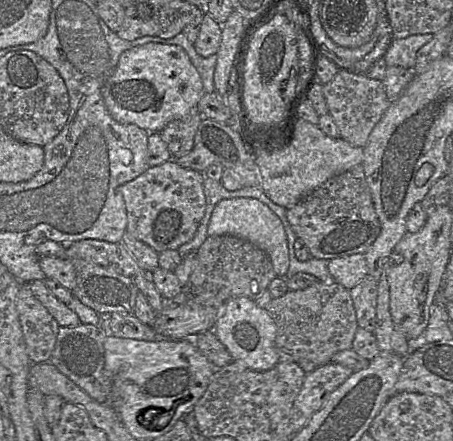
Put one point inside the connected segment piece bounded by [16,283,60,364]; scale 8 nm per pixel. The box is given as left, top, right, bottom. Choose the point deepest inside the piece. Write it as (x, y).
(40, 329)

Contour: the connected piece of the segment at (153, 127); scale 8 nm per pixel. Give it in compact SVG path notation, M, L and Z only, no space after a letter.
M155 42L125 51L103 88L107 110L117 122L159 133L169 122L197 110L204 93L201 76L184 48Z

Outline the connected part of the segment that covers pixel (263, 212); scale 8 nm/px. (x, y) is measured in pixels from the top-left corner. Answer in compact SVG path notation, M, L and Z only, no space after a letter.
M255 198L221 200L214 208L207 230L208 236L234 235L248 240L270 258L278 277L286 275L289 268L289 247L284 225L280 218L263 202Z

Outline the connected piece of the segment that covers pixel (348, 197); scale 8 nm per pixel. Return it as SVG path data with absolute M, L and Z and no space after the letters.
M361 164L333 176L287 209L287 220L297 239L309 249L311 257L332 260L364 254L381 232L371 191Z

